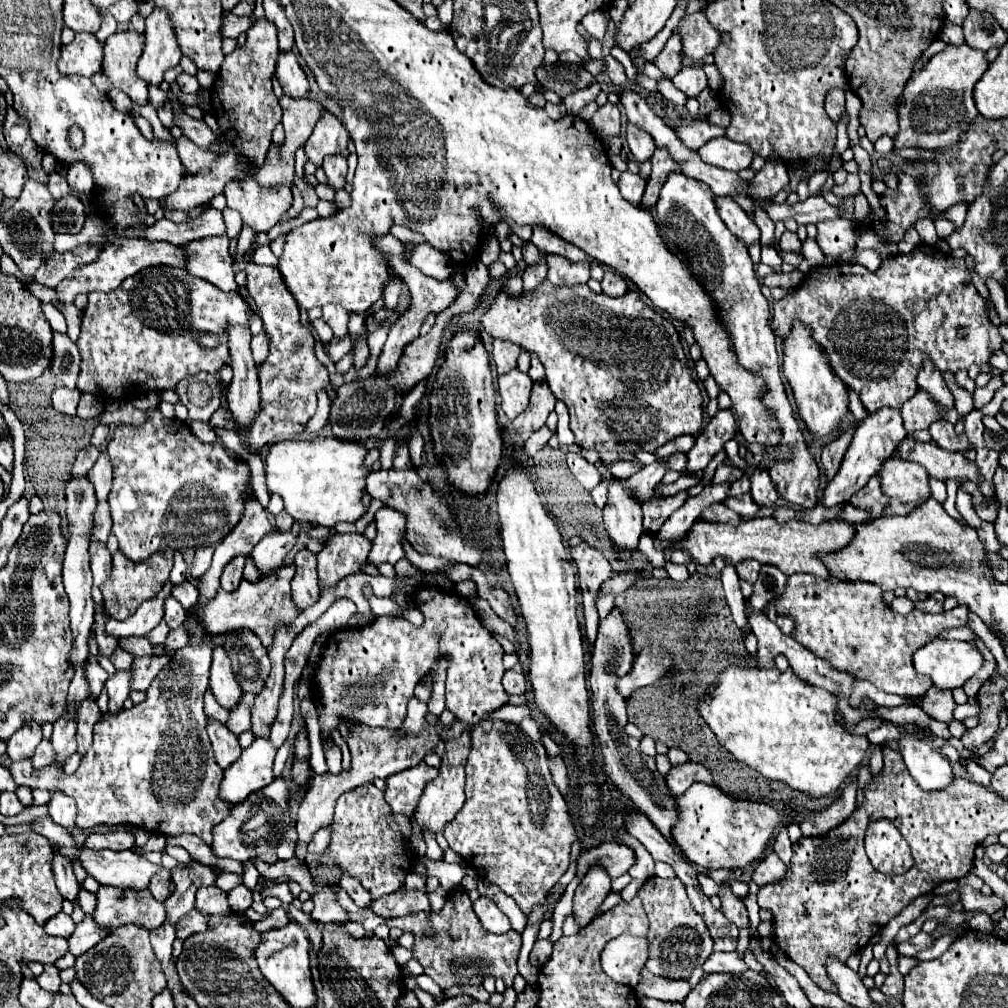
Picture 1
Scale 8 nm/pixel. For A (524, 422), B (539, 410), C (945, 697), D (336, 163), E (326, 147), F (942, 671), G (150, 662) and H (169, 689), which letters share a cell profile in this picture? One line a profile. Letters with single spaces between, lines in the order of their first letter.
A B
C
D
E
F
G
H

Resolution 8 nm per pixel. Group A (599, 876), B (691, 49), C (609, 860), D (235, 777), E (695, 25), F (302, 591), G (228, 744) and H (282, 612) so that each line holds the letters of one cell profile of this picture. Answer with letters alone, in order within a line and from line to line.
A
B E
C
D
F
G
H

